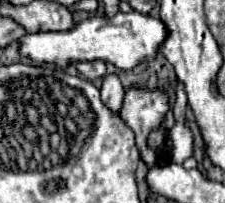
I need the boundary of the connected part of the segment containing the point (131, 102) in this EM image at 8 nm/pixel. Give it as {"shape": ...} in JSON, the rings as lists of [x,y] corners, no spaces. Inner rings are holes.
{"shape":[[[143,85],[129,87],[125,91],[125,101],[119,115],[133,129],[139,155],[149,169],[167,161],[165,157],[159,157],[149,145],[149,133],[155,129],[163,129],[163,119],[169,109],[169,95],[159,87],[149,89]]]}

